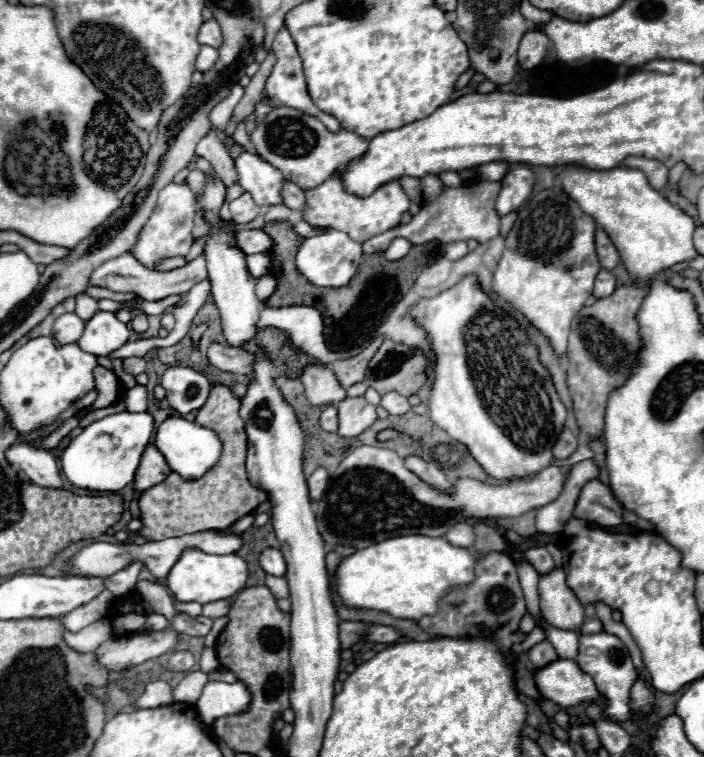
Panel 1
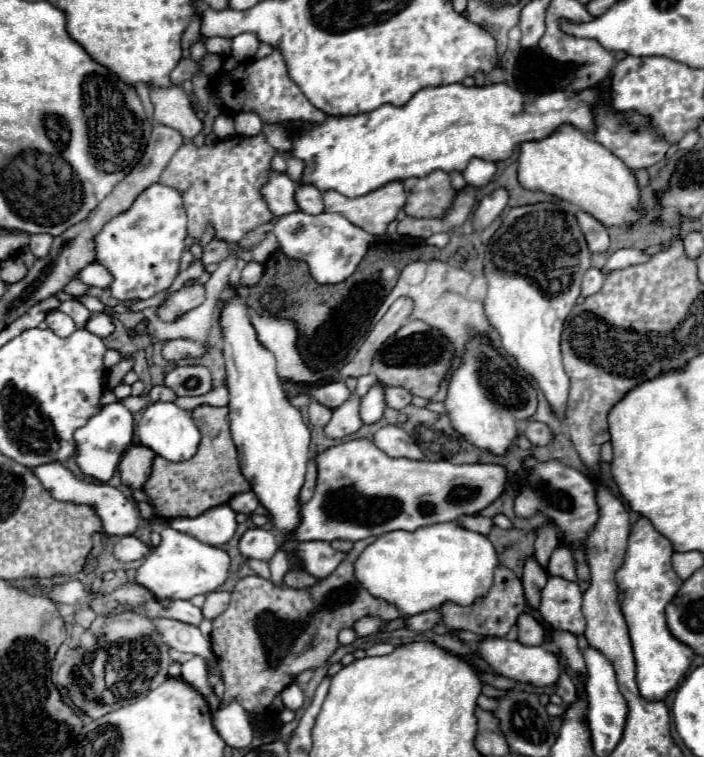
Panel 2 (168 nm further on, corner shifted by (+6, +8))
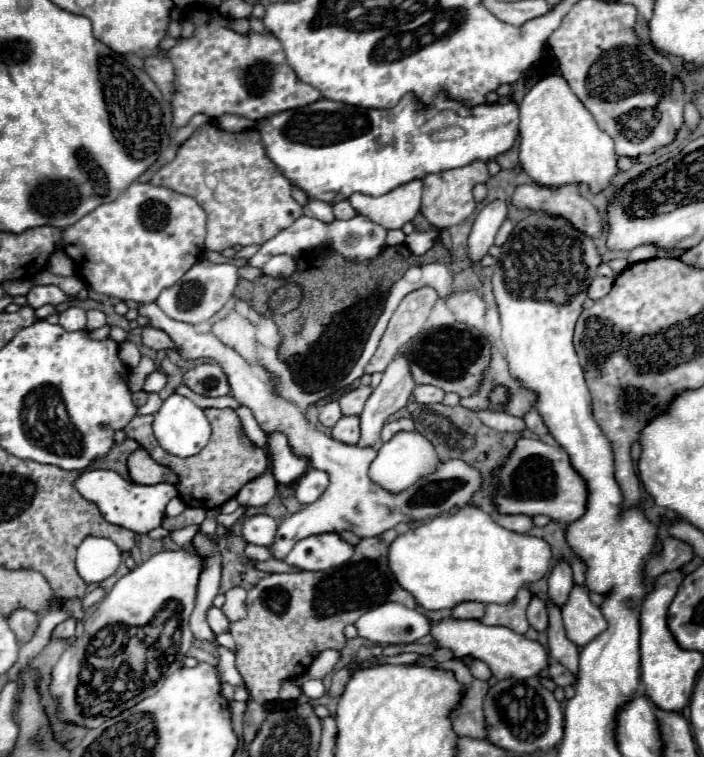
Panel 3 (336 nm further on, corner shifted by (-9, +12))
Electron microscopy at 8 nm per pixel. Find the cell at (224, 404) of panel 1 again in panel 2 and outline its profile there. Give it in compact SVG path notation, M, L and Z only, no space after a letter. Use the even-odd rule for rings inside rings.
M201 404L193 410L193 420L201 430L199 452L187 462L169 462L161 456L153 462L151 478L145 482L143 492L151 498L151 506L161 518L179 518L179 516L199 516L213 506L227 504L233 496L241 492L249 492L251 486L239 472L237 450L229 432L229 408Z

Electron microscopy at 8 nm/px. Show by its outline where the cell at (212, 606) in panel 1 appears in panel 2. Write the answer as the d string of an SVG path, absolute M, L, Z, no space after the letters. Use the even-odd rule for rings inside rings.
M217 590L217 592L209 592L207 598L205 598L205 604L203 604L203 616L213 620L217 618L229 604L229 592L223 592L223 590Z

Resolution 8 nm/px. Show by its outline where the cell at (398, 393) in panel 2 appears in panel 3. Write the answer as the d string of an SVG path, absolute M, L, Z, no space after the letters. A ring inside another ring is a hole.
M416 386L414 388L414 400L420 404L442 402L444 396L446 396L446 392L442 388L436 388L436 386Z

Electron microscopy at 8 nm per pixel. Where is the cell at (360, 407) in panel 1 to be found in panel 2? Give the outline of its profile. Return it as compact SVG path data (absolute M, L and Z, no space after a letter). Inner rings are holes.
M351 396L349 400L345 400L345 404L337 406L333 410L333 418L325 426L325 434L329 438L343 438L355 434L363 426L363 420L359 416L359 406L361 406L359 396Z

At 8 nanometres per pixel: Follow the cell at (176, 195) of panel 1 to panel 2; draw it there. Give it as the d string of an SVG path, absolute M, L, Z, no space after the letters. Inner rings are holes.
M165 184L149 186L125 214L119 214L109 224L105 224L105 228L97 236L95 262L101 262L113 274L113 278L115 278L111 284L113 296L121 302L133 302L133 300L151 298L153 294L169 288L179 272L179 258L185 250L185 236L187 236L187 216L185 216L181 192L177 192L177 188L169 188Z

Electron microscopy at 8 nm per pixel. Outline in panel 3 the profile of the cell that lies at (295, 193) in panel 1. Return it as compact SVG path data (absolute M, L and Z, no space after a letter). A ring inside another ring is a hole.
M342 200L342 202L334 204L332 208L334 208L334 214L338 220L350 220L352 216L356 216L356 210L350 206L348 200Z

